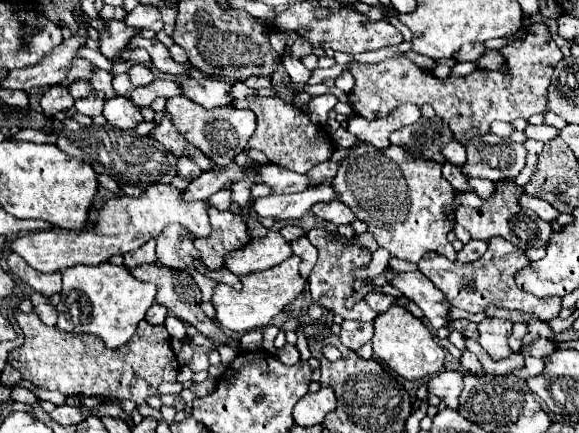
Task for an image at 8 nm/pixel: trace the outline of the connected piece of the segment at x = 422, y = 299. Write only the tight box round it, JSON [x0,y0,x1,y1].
[383,269,451,329]

